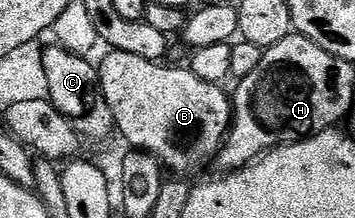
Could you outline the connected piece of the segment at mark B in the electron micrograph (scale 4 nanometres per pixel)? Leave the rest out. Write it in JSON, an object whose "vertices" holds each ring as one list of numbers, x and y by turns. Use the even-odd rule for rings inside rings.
{"vertices":[[110,50,107,53,107,58,100,62,100,85,102,88,102,96,105,98,108,108,112,108,114,113,114,124,117,133,123,134,131,143,129,144,133,149,143,151,147,154,152,155,153,158,157,158,159,162,162,163,163,167,167,171,170,170,171,175,174,176,186,176,182,174,194,174,197,172,201,166,206,166,217,159,218,154,222,150,222,144,226,140,227,134,230,133,230,123,232,121,232,98,229,93,225,94,222,91,223,87,221,85,215,84,213,82,205,82,200,80,200,76,196,76,189,68,182,68,182,70,177,70,174,66,166,66,162,62,149,62,144,60,140,56,132,56,132,52,120,52,119,50]]}

